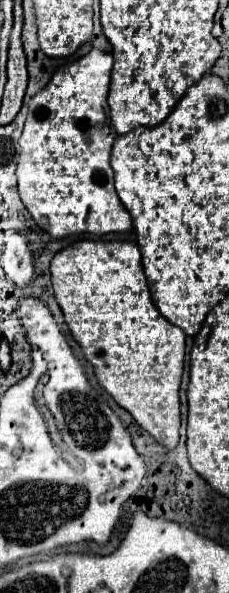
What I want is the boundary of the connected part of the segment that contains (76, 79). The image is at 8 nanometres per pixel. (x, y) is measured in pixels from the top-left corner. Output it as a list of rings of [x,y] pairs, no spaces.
[[[91,50],[77,62],[63,66],[55,72],[51,82],[35,94],[29,106],[23,136],[19,140],[21,154],[17,162],[19,196],[41,230],[53,238],[63,238],[75,232],[109,234],[131,230],[131,216],[121,204],[114,186],[114,172],[111,170],[111,146],[115,130],[109,122],[109,76],[113,68],[113,56],[101,50]]]

